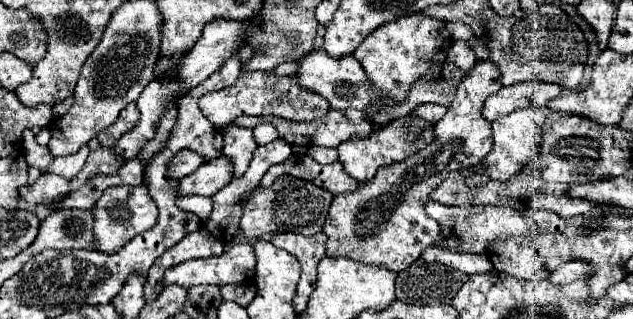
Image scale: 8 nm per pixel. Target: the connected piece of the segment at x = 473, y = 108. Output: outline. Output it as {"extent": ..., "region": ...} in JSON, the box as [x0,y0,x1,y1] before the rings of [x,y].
{"extent":[323,60,501,272],"region":[[[491,60],[477,62],[469,76],[457,86],[453,104],[447,114],[435,124],[431,146],[409,156],[405,162],[379,168],[375,178],[351,194],[337,194],[323,232],[327,234],[327,256],[347,256],[365,264],[383,264],[393,272],[409,268],[421,252],[435,244],[441,226],[425,216],[425,204],[431,192],[455,170],[479,164],[493,146],[491,122],[481,116],[481,106],[487,96],[501,90],[501,72]]]}

